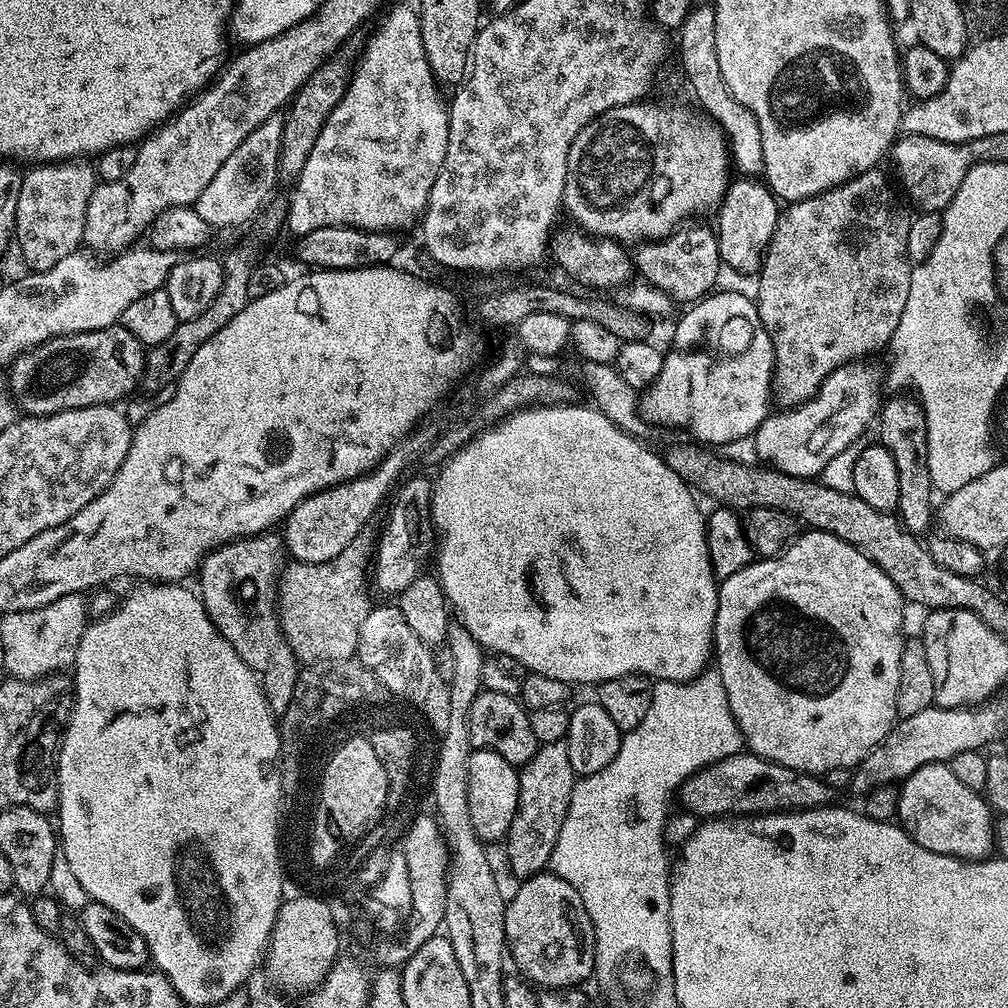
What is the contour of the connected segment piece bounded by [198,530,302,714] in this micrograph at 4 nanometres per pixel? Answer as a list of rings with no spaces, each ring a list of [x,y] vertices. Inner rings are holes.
[[[269,530],[257,536],[243,536],[240,540],[221,544],[204,557],[198,569],[198,595],[204,603],[206,614],[222,638],[234,646],[238,658],[242,658],[242,662],[246,662],[246,666],[256,672],[269,705],[276,714],[286,711],[302,669],[284,634],[281,610],[278,607],[277,589],[281,587],[285,568],[286,547],[283,535]]]

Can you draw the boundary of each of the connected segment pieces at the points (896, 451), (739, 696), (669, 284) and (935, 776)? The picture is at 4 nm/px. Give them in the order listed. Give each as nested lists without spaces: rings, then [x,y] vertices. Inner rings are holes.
[[[896,396],[885,403],[878,413],[878,443],[890,450],[894,466],[898,466],[898,506],[896,512],[900,523],[912,534],[921,534],[932,520],[932,496],[934,489],[930,478],[930,466],[926,462],[926,418],[924,407],[915,399]]]
[[[808,530],[797,535],[796,539],[780,553],[779,556],[770,556],[767,558],[757,559],[755,562],[748,564],[742,570],[738,570],[738,574],[730,574],[730,578],[719,581],[718,584],[718,610],[716,611],[716,621],[714,622],[714,630],[712,638],[714,641],[714,668],[719,672],[722,678],[722,686],[726,690],[726,698],[730,702],[730,710],[736,719],[736,725],[740,730],[740,734],[745,745],[748,744],[755,755],[762,757],[763,760],[769,760],[775,764],[786,766],[790,770],[798,770],[809,774],[825,774],[824,772],[836,772],[839,768],[855,769],[857,764],[861,764],[866,757],[871,754],[873,748],[877,748],[879,744],[886,738],[886,734],[892,729],[898,717],[896,714],[896,695],[898,694],[898,682],[900,681],[900,663],[902,662],[902,650],[904,649],[905,633],[900,631],[904,628],[904,608],[906,609],[906,601],[901,596],[898,586],[894,586],[894,582],[890,582],[888,575],[882,571],[874,562],[870,562],[870,558],[866,558],[866,554],[862,554],[854,546],[850,546],[842,538],[838,538],[829,532],[818,532]]]
[[[692,224],[689,228],[680,226],[671,234],[663,237],[662,242],[640,242],[635,245],[634,268],[652,287],[665,292],[673,301],[703,300],[717,287],[722,261],[718,250],[718,238],[711,227],[703,228]]]
[[[947,763],[927,764],[914,770],[914,774],[907,776],[899,785],[898,795],[900,798],[896,807],[898,823],[914,842],[918,842],[918,846],[934,854],[957,856],[959,860],[983,860],[993,851],[994,812],[992,808],[977,789],[958,782],[954,770],[950,770]]]

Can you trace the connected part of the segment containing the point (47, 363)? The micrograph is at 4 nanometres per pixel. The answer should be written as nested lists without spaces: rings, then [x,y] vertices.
[[[122,326],[75,332],[50,338],[20,353],[11,361],[12,373],[6,387],[21,413],[30,416],[52,416],[75,408],[95,404],[115,405],[128,396],[145,375],[145,345]]]

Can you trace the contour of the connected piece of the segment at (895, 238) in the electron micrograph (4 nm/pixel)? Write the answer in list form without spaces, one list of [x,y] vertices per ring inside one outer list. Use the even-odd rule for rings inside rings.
[[[879,167],[872,168],[869,172],[863,172],[860,176],[854,176],[837,188],[831,188],[825,192],[819,192],[805,200],[797,200],[789,203],[781,211],[772,240],[768,244],[768,250],[764,254],[764,263],[761,264],[758,273],[760,285],[754,291],[756,309],[762,318],[762,326],[768,331],[772,339],[772,349],[776,366],[774,369],[774,396],[777,401],[781,400],[785,409],[795,408],[798,404],[804,404],[826,382],[834,370],[838,370],[844,364],[859,361],[867,352],[874,352],[884,344],[887,345],[892,339],[894,330],[898,330],[898,322],[902,318],[902,310],[906,306],[906,297],[910,295],[910,274],[913,265],[908,263],[906,254],[906,238],[910,235],[910,212],[900,205],[892,184],[880,173]]]

